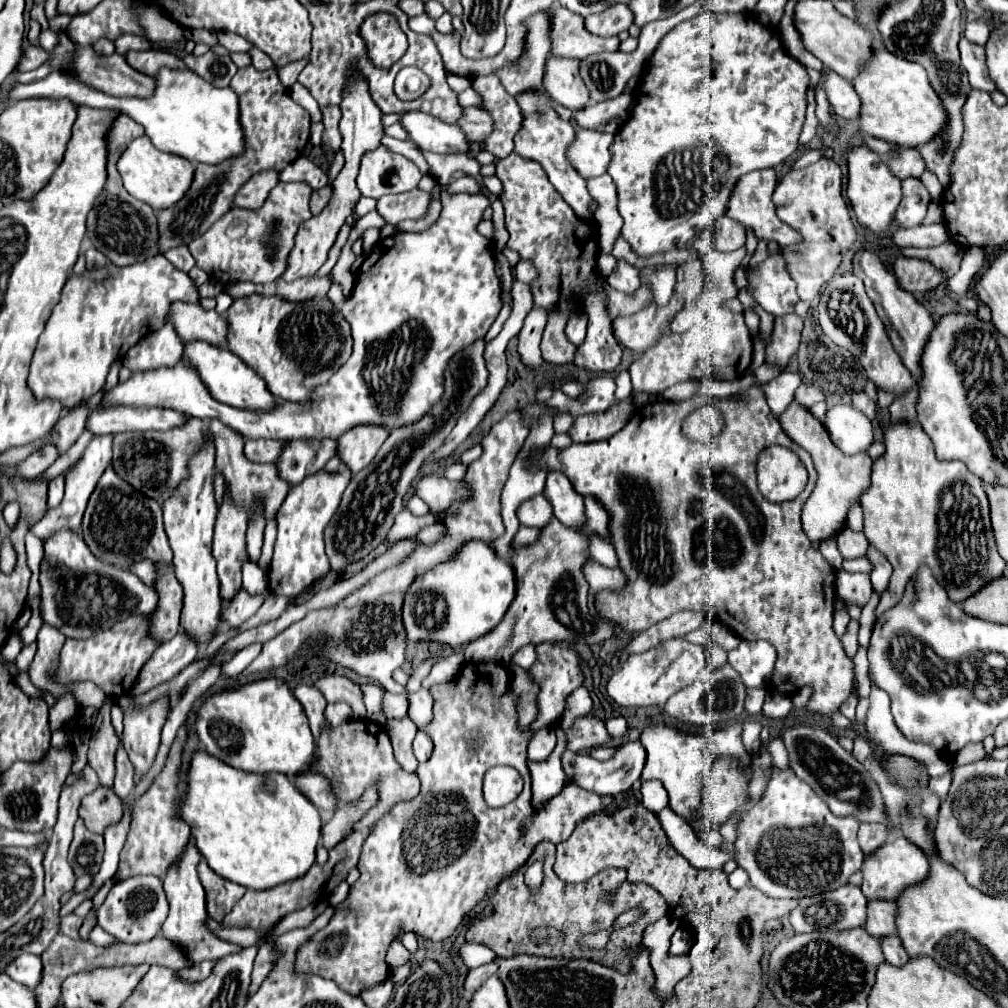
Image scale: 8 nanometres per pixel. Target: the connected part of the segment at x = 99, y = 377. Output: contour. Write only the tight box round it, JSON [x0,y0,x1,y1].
[28,254,198,408]

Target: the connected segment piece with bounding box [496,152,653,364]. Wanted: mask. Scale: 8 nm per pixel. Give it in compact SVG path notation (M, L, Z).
M512 152L496 162L496 176L502 182L502 194L498 194L498 198L506 212L506 228L510 232L508 248L516 250L520 260L530 260L538 270L538 278L530 282L530 292L534 298L534 308L548 310L548 324L540 344L542 358L548 364L570 364L576 346L568 342L564 328L576 312L586 314L584 302L588 294L606 296L606 310L614 322L618 316L632 316L644 310L653 301L652 292L647 284L643 284L634 294L626 295L608 286L608 282L598 276L596 260L600 246L596 238L596 224L580 218L560 198L544 168L536 160L522 158Z

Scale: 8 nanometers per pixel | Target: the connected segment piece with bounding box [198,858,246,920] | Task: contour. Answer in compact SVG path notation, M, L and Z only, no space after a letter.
M202 858L198 864L198 874L202 880L202 886L206 890L206 906L208 906L208 914L214 920L224 920L226 914L230 914L230 910L234 908L234 904L244 896L246 888L230 882L226 878L220 878Z

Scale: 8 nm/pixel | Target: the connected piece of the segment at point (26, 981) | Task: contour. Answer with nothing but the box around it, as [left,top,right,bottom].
[4,954,42,988]

